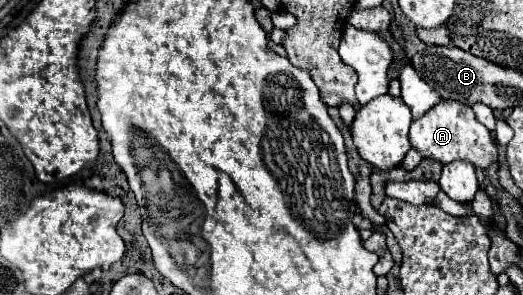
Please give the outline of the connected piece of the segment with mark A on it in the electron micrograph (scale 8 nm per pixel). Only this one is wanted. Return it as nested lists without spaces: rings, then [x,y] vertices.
[[[442,100],[424,116],[412,120],[410,144],[420,152],[422,158],[430,158],[440,164],[448,164],[452,160],[468,160],[476,168],[486,170],[498,158],[498,148],[494,146],[488,128],[474,118],[474,112],[468,104],[460,104],[456,100]]]

